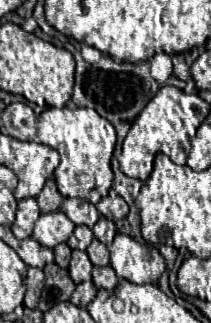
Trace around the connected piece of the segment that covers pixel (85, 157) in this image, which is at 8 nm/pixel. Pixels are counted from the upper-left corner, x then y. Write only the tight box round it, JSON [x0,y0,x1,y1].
[36,108,116,202]

